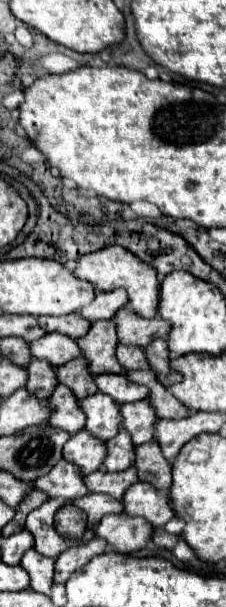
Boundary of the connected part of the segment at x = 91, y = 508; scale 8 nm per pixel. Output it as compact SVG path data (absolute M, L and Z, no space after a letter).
M88 494L76 500L76 506L88 514L88 532L80 542L86 542L94 536L94 526L102 520L104 514L120 514L124 510L124 502L110 498L108 494Z

